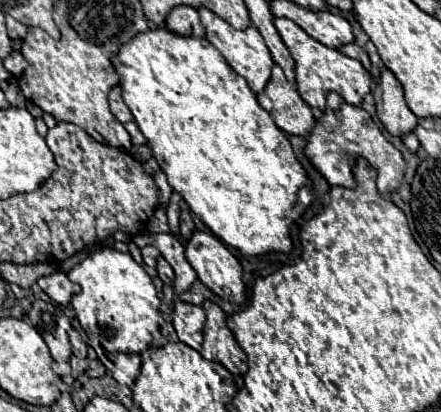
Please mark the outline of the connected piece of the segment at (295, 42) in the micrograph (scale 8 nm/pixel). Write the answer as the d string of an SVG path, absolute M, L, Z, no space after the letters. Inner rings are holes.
M274 18L274 26L276 26L280 38L284 40L290 56L296 62L296 68L294 68L296 70L296 90L308 106L322 110L326 94L330 90L336 90L348 104L356 104L356 106L362 104L364 96L372 90L372 76L368 74L368 70L364 70L364 66L358 60L348 58L340 50L328 48L328 46L316 42L298 24L294 24L288 18Z

